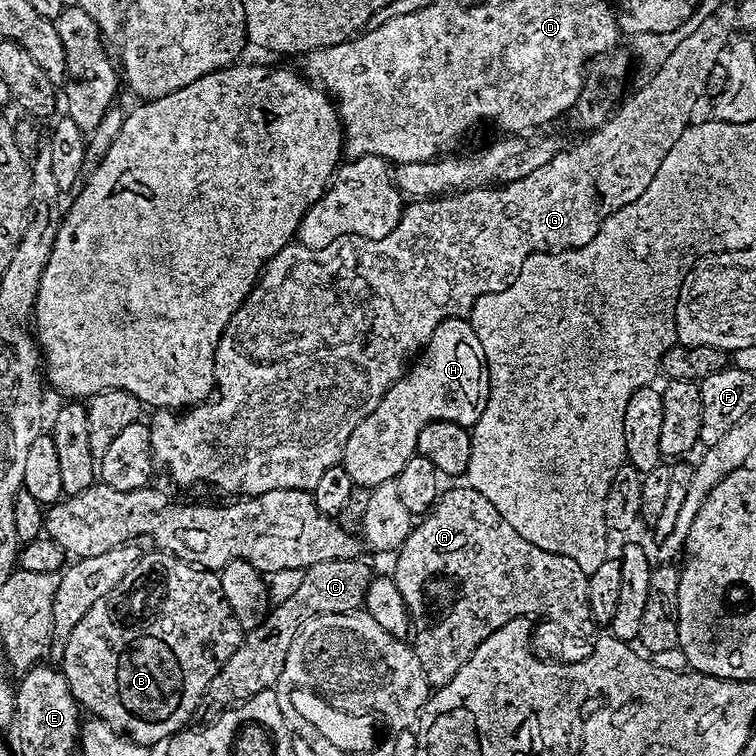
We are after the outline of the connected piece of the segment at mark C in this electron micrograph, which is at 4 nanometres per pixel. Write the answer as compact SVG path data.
M363 559L331 560L318 562L313 568L303 573L304 582L293 592L292 597L277 610L272 616L272 624L265 628L256 628L247 633L246 639L240 649L224 664L220 672L218 683L214 688L214 696L228 702L243 702L263 692L273 691L280 680L280 675L285 675L289 667L288 655L296 644L296 635L300 627L307 620L315 621L317 618L358 612L364 608L368 587L374 579L374 571L368 564L363 564Z

